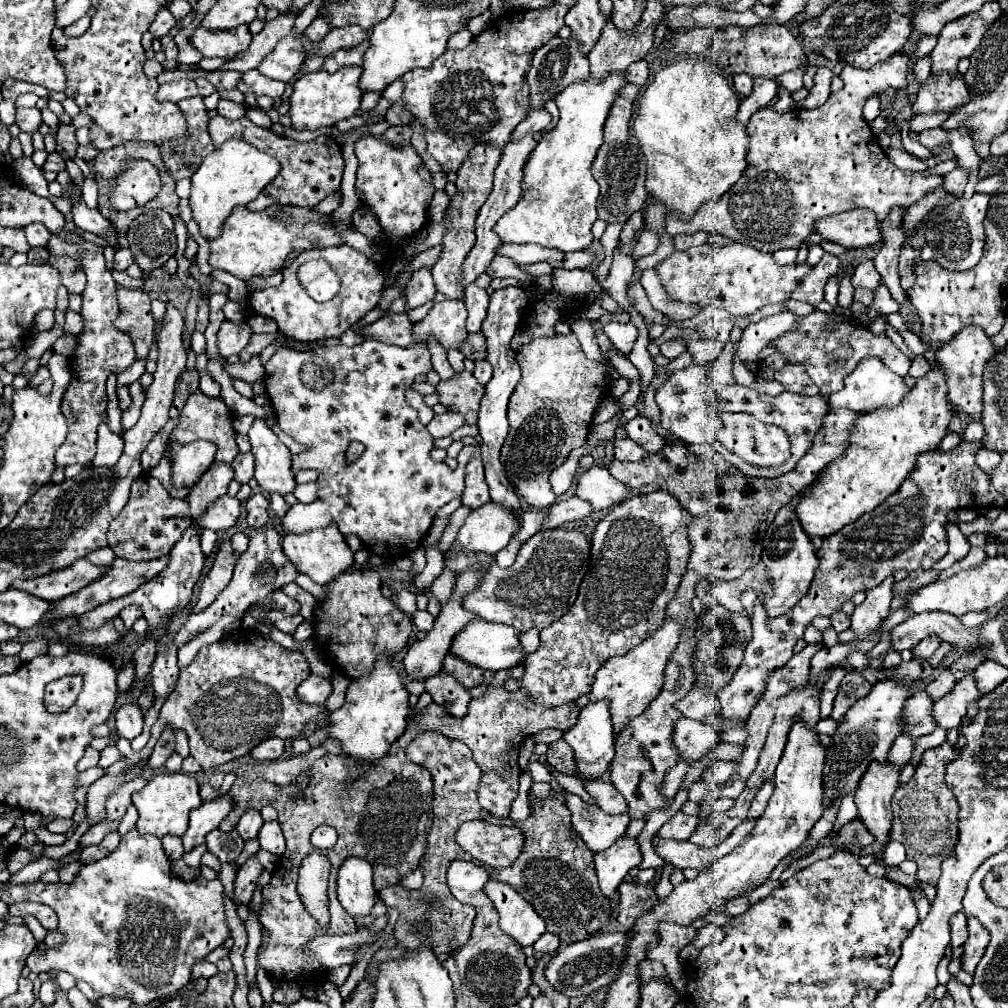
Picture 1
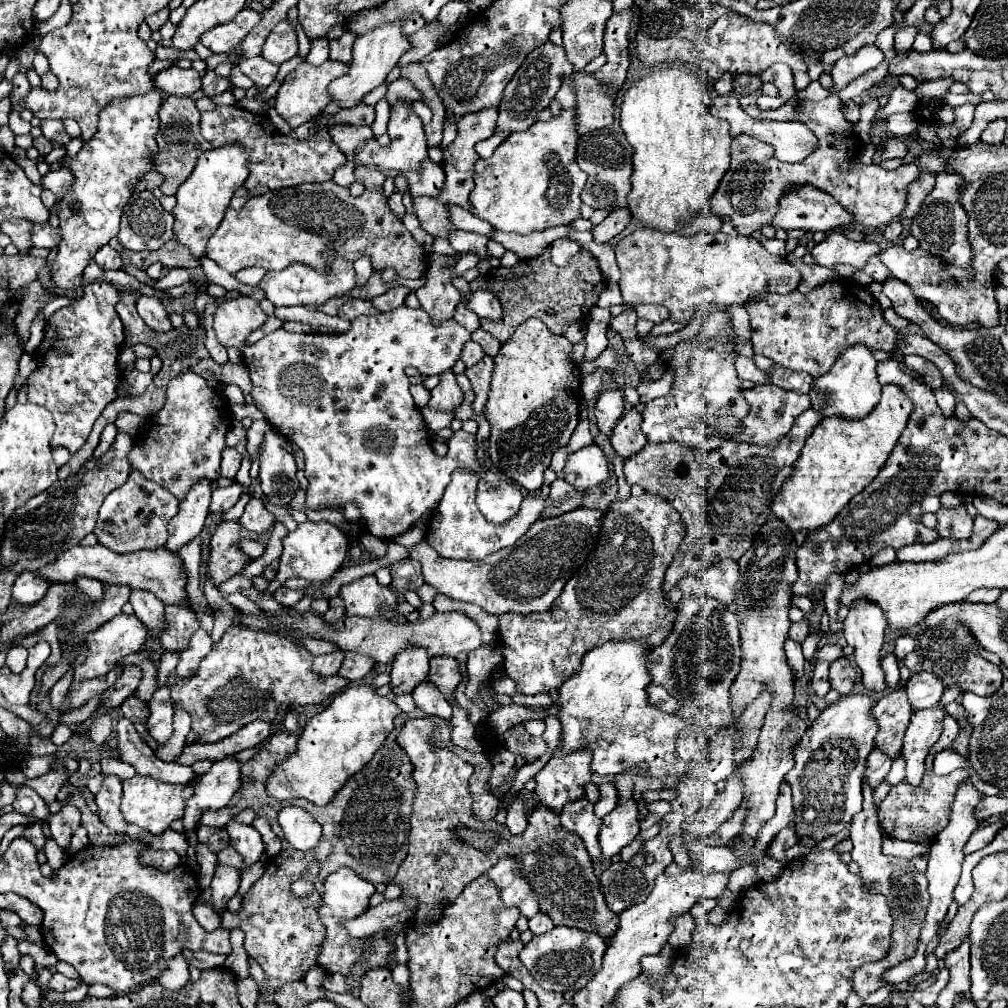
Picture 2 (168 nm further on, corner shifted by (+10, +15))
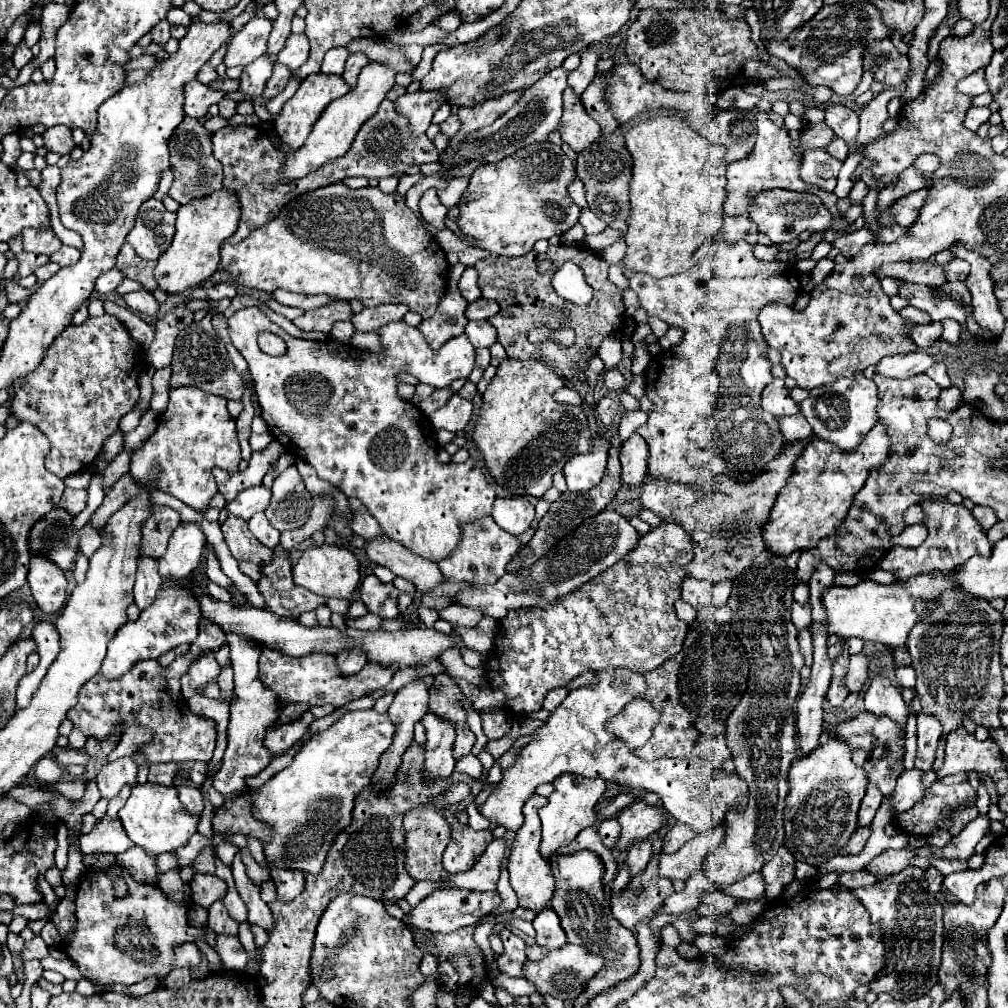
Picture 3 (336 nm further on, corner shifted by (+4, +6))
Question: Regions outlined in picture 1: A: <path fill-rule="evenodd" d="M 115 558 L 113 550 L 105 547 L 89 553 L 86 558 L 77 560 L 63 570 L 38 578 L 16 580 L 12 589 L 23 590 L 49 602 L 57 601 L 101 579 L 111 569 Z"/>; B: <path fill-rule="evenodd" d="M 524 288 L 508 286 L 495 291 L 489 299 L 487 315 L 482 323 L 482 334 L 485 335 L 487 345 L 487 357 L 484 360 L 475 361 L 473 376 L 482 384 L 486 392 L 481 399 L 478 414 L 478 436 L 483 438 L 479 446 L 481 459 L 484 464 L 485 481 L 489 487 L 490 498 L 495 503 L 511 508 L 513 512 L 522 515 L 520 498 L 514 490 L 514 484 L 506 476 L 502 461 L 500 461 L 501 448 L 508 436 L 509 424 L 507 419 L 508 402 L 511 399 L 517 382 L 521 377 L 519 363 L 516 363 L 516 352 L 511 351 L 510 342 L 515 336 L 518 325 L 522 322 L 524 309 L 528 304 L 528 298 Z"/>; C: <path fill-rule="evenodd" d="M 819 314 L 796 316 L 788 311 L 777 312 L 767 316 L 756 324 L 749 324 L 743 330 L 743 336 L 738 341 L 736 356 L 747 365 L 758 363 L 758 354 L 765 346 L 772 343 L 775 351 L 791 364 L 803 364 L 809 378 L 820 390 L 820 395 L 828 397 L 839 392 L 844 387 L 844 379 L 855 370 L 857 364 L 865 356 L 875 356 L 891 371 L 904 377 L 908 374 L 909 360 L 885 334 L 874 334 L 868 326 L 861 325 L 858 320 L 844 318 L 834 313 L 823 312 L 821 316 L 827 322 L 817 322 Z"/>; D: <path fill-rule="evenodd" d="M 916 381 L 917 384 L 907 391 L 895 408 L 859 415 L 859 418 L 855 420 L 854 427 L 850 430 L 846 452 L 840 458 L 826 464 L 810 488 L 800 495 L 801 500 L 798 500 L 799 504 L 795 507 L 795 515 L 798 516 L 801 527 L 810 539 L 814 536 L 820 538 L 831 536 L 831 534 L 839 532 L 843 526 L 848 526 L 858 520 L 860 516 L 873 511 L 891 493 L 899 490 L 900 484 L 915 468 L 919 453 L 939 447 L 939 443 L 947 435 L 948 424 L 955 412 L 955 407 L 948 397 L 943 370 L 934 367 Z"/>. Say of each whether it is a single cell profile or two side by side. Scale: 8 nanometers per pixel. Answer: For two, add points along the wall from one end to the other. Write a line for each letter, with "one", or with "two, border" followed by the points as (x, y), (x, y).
A: two, border (85, 558), (97, 564), (110, 565)
B: two, border (486, 358), (492, 367), (492, 376), (483, 386)
C: two, border (798, 317), (794, 328), (779, 335), (771, 342)
D: one

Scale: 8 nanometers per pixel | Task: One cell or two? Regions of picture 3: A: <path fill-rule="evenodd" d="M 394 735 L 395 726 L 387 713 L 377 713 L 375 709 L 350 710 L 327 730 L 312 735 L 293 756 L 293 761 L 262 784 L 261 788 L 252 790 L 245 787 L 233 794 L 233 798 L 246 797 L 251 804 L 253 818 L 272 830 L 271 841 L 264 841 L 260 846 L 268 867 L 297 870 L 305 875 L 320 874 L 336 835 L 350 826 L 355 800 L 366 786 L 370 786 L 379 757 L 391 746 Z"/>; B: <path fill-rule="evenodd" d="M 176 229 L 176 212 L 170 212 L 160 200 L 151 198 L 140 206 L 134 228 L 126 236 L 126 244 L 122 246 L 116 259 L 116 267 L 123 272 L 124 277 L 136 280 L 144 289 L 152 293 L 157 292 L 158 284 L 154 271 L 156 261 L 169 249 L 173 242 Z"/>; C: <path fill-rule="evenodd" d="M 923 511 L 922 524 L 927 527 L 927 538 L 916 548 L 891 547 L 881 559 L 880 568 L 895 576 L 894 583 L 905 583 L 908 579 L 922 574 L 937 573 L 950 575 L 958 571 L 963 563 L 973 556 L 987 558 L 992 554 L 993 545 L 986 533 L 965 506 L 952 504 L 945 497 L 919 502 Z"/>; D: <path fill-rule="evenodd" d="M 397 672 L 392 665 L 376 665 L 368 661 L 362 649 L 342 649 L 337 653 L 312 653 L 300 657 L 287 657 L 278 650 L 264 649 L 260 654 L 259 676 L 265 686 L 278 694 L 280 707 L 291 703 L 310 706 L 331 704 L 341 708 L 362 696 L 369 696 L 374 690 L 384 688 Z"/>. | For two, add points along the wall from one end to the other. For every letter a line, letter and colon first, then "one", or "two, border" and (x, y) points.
A: one
B: two, border (126, 243), (144, 259), (155, 261)
C: one
D: two, border (336, 655), (335, 663), (339, 670), (347, 676), (356, 673), (364, 666), (367, 660)

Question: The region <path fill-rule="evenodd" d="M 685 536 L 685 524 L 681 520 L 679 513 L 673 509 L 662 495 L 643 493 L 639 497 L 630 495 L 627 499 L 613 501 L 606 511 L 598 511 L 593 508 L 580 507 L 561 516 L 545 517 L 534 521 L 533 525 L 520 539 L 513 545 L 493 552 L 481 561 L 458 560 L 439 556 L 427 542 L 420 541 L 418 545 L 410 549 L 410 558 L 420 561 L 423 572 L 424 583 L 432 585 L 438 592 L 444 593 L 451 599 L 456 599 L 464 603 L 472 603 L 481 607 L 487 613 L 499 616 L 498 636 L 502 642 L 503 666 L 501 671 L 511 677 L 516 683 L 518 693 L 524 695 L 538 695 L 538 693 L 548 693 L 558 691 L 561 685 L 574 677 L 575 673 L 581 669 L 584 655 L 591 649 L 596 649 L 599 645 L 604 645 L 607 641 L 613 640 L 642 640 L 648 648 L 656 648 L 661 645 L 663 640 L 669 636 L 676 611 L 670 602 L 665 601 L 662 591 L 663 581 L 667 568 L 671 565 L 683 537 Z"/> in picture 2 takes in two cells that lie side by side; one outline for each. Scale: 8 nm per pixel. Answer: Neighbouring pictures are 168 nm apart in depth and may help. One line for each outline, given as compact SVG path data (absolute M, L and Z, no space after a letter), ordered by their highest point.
M645 492L639 497L630 495L627 499L617 498L613 501L601 518L596 546L569 578L551 609L539 614L508 612L499 616L498 636L503 653L501 671L516 683L517 692L538 695L558 691L565 681L581 669L584 655L607 641L642 640L648 648L661 645L669 636L676 616L674 606L665 601L663 581L684 536L685 524L681 516L662 495Z
M579 506L561 516L540 518L513 545L481 561L441 557L424 540L409 548L410 558L420 561L424 583L451 599L478 605L498 616L508 612L539 614L551 609L564 585L596 546L603 514L603 510Z

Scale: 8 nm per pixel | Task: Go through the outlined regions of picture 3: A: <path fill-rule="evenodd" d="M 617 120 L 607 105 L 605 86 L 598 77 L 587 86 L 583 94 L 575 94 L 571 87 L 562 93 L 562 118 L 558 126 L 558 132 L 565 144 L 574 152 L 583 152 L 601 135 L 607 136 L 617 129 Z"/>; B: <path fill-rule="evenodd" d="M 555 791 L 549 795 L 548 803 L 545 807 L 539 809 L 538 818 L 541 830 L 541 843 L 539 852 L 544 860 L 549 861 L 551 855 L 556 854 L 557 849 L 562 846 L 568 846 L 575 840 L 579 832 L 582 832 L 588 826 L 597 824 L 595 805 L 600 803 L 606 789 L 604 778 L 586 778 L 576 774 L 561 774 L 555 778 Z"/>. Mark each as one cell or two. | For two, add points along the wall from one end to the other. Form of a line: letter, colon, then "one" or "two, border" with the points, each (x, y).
A: two, border (580, 95), (584, 110), (597, 123), (601, 134)
B: one

